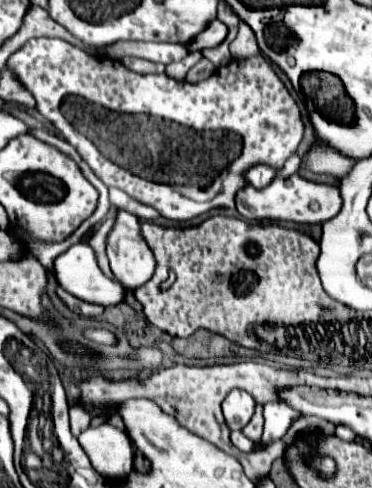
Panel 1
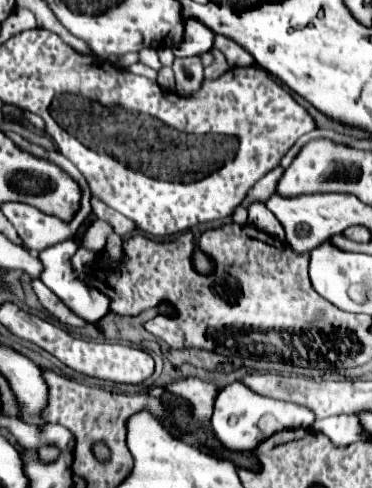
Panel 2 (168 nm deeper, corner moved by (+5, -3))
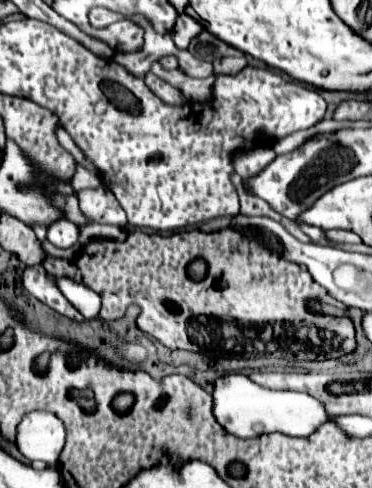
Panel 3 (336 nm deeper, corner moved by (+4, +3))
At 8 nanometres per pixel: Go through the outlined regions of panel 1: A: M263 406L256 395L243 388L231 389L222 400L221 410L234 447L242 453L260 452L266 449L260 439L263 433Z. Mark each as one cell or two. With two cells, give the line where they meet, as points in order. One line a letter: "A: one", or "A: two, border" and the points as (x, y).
A: two, border (252, 395), (255, 402), (254, 413), (241, 431), (253, 443), (255, 451)

